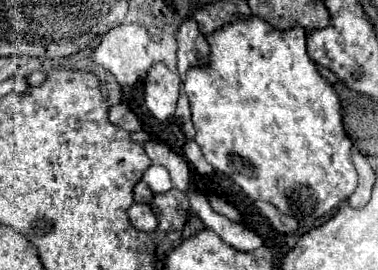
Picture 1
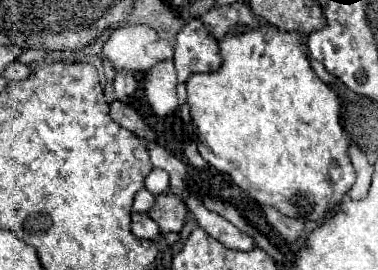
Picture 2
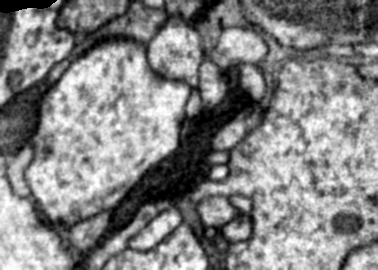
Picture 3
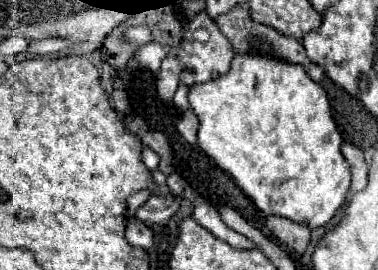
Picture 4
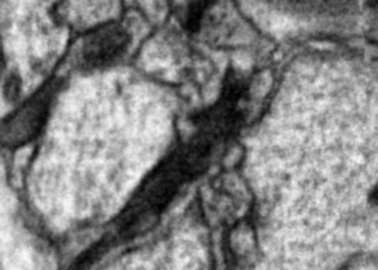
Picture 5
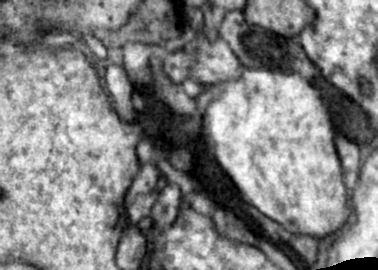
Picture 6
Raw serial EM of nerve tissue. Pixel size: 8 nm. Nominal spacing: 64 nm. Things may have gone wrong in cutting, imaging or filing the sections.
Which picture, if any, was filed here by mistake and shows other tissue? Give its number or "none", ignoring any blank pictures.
none

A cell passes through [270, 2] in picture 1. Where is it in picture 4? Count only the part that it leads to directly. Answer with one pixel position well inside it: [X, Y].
[276, 1]

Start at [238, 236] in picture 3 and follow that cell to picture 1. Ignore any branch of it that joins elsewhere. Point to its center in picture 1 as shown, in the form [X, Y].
[141, 218]

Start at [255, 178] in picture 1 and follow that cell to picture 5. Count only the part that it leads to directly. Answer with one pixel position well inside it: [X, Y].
[103, 131]

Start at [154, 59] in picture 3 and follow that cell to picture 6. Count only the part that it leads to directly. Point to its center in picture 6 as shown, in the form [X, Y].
[216, 63]

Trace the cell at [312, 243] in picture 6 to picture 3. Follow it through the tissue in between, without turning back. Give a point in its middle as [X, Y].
[84, 234]

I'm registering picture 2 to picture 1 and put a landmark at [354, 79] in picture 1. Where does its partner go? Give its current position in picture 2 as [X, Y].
[358, 80]

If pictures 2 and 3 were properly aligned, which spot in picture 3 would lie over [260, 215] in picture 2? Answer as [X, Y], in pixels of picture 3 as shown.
[115, 216]

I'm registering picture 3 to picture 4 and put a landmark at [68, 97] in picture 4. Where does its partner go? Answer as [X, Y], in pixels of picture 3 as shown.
[311, 97]

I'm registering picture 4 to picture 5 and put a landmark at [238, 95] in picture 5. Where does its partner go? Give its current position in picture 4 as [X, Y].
[139, 92]

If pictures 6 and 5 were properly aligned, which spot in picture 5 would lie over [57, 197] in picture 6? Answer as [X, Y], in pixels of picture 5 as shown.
[320, 195]

